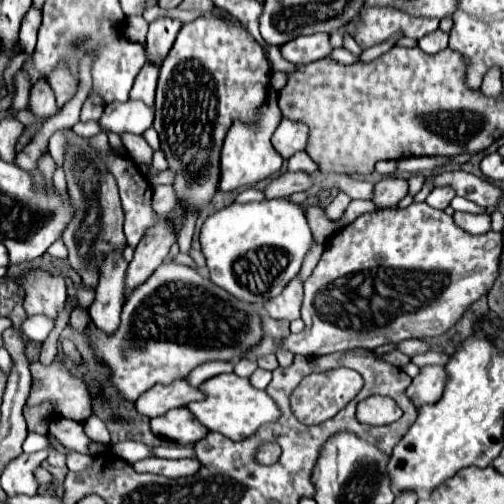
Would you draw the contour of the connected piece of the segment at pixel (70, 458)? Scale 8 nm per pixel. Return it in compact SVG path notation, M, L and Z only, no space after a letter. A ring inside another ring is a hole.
M71 452L66 455L66 465L70 471L80 472L91 465L92 457L89 455Z

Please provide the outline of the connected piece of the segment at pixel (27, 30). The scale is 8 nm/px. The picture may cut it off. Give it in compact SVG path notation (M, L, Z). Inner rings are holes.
M32 6L32 10L28 10L28 18L24 20L24 26L20 30L20 44L22 44L22 54L30 56L34 52L36 46L36 36L38 36L38 26L40 26L40 10L36 10Z

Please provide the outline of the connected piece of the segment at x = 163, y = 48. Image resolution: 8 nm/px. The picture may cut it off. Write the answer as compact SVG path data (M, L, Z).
M158 18L150 24L148 30L148 40L146 40L146 56L148 62L160 66L166 58L166 54L170 52L176 34L180 32L182 22L178 20L170 20L170 18Z

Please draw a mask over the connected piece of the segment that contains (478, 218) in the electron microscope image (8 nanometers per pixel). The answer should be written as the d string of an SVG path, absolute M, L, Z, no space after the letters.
M454 212L454 222L462 226L462 230L470 234L486 234L490 230L490 216L488 214L468 214L468 212Z

